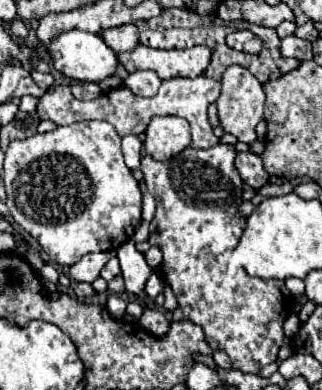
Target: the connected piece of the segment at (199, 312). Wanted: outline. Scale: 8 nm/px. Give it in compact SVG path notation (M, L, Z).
M219 144L209 150L185 148L175 158L163 162L145 154L141 160L141 170L145 174L147 190L149 194L153 194L157 202L157 212L151 222L149 244L159 246L163 250L161 274L171 284L185 318L199 324L205 330L205 340L213 350L227 352L233 368L247 374L257 374L263 366L277 360L281 344L287 342L283 334L283 322L291 314L295 298L285 288L283 280L261 280L251 276L227 274L229 256L239 242L239 234L243 232L245 222L239 216L243 180L235 168L235 156L237 150L229 144Z

